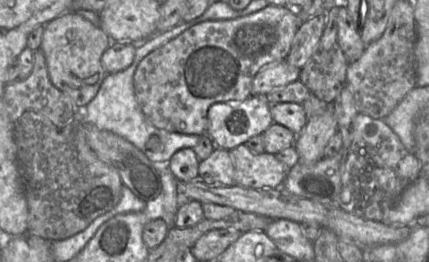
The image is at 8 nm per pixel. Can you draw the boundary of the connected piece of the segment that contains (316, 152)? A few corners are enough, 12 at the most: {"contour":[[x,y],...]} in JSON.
{"contour":[[332,105],[309,117],[294,142],[299,162],[324,157],[337,131]]}

